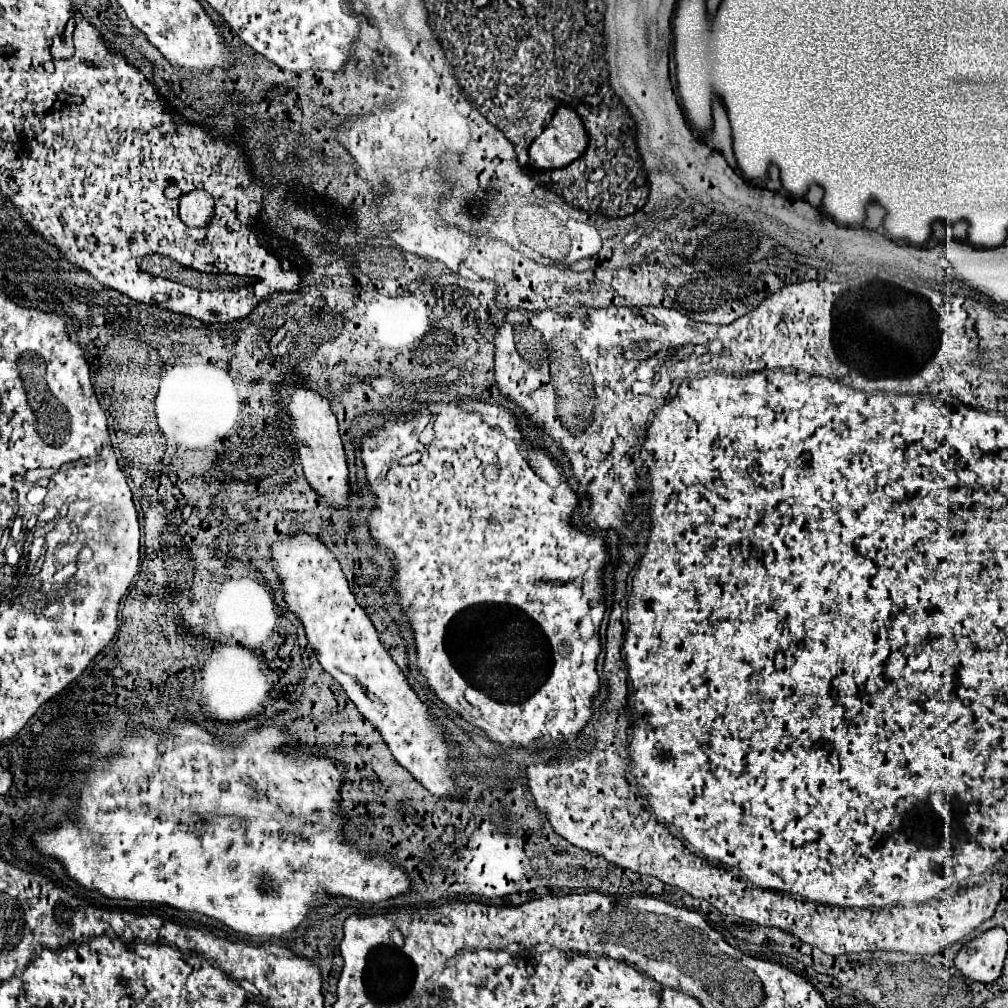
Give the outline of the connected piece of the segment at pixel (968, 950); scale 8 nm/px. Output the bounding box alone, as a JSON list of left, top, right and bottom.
[955,928,1007,982]

